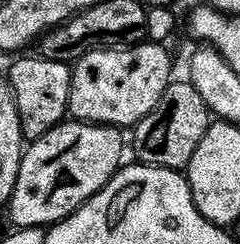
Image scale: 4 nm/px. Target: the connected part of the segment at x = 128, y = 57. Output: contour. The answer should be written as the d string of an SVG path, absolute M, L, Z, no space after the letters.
M141 42L123 46L101 46L85 52L71 65L72 81L68 99L68 116L74 120L87 120L90 124L111 124L113 126L135 126L150 110L154 102L162 98L166 86L173 79L172 56L160 42Z

